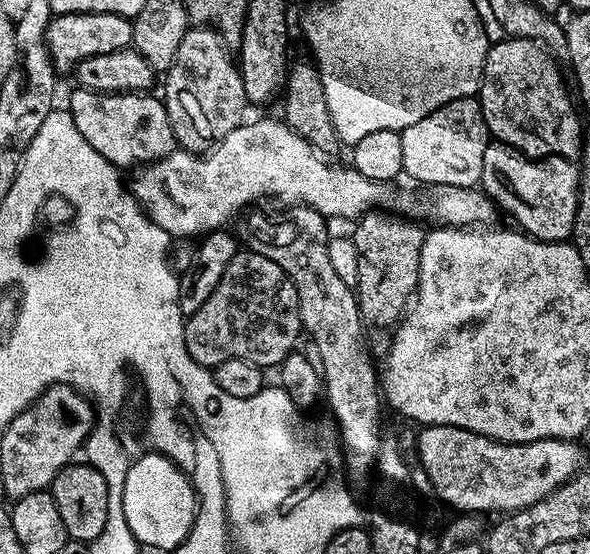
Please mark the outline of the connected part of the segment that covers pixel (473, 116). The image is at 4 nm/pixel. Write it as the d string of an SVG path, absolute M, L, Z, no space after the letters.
M480 98L456 99L423 117L423 121L415 121L415 125L405 128L401 132L403 141L403 172L413 179L418 179L418 184L455 185L456 187L476 188L481 182L483 173L483 153L487 153L487 145L491 142L491 136L485 118L481 112Z

